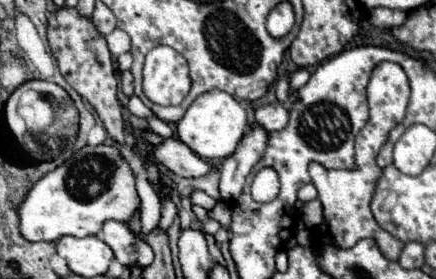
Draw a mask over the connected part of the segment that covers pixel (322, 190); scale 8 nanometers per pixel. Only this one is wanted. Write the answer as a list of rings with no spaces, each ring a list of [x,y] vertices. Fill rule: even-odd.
[[[395,62],[377,64],[371,72],[371,78],[369,78],[367,98],[369,98],[369,122],[355,138],[355,168],[353,170],[327,170],[321,164],[313,162],[309,166],[309,174],[311,174],[315,188],[319,190],[319,200],[323,204],[323,214],[325,214],[325,224],[329,228],[331,242],[335,246],[351,248],[361,238],[373,238],[385,258],[397,260],[399,252],[403,248],[403,242],[393,238],[389,232],[385,232],[375,222],[371,208],[369,208],[369,202],[371,202],[371,196],[375,190],[375,182],[381,176],[381,168],[375,164],[375,156],[381,150],[381,146],[385,144],[389,130],[403,120],[405,110],[407,110],[409,80],[407,80],[403,68]]]

